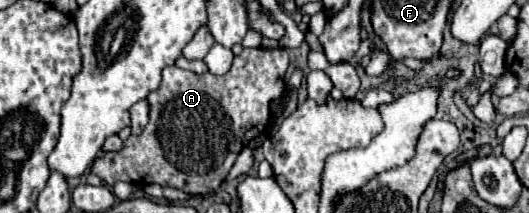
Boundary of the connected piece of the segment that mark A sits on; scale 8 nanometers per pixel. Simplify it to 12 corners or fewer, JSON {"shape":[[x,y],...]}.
{"shape":[[244,48],[222,76],[178,66],[150,122],[92,172],[220,188],[284,94],[288,52]]}

